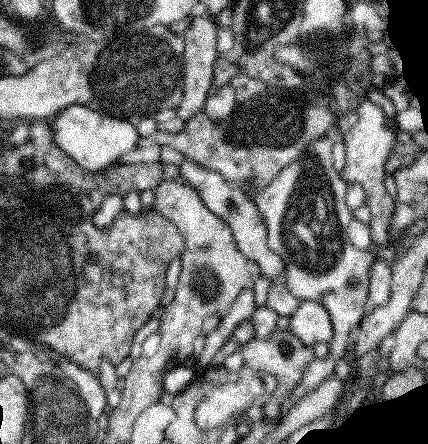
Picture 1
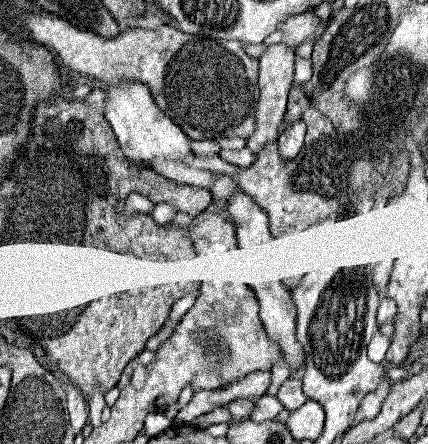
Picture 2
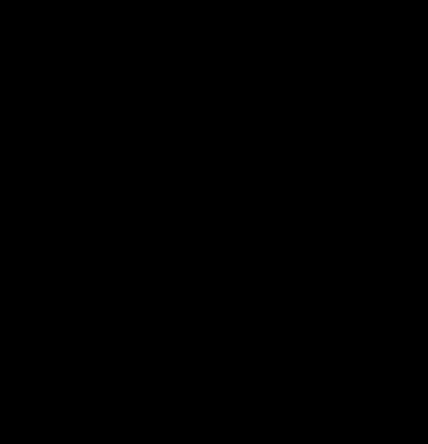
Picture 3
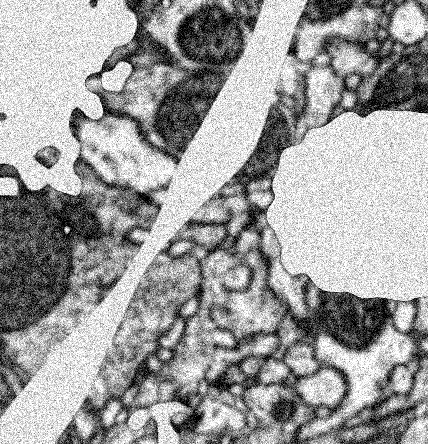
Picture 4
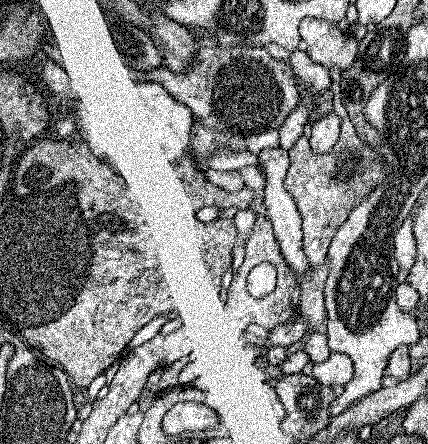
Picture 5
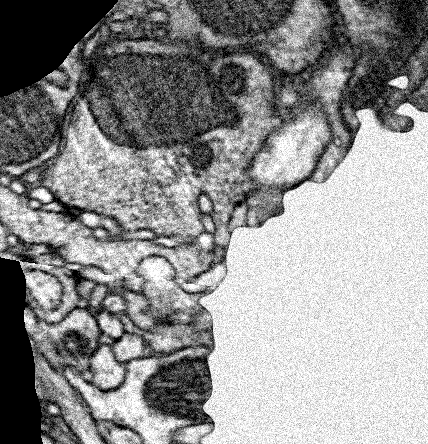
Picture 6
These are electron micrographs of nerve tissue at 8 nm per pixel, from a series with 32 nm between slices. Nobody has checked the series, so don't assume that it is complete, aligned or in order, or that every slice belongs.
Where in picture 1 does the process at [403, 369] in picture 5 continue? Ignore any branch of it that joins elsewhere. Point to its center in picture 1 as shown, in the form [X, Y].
[381, 276]

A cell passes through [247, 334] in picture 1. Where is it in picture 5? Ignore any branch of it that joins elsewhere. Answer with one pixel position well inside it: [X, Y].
[276, 355]

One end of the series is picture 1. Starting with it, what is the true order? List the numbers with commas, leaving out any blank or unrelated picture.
1, 2, 4, 6, 5

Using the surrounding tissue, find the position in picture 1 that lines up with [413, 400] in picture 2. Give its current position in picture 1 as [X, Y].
[417, 275]

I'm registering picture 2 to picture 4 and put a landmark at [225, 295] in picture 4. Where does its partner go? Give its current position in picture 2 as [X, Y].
[216, 330]

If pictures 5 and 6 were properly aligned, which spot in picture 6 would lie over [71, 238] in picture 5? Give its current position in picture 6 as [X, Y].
[179, 126]

